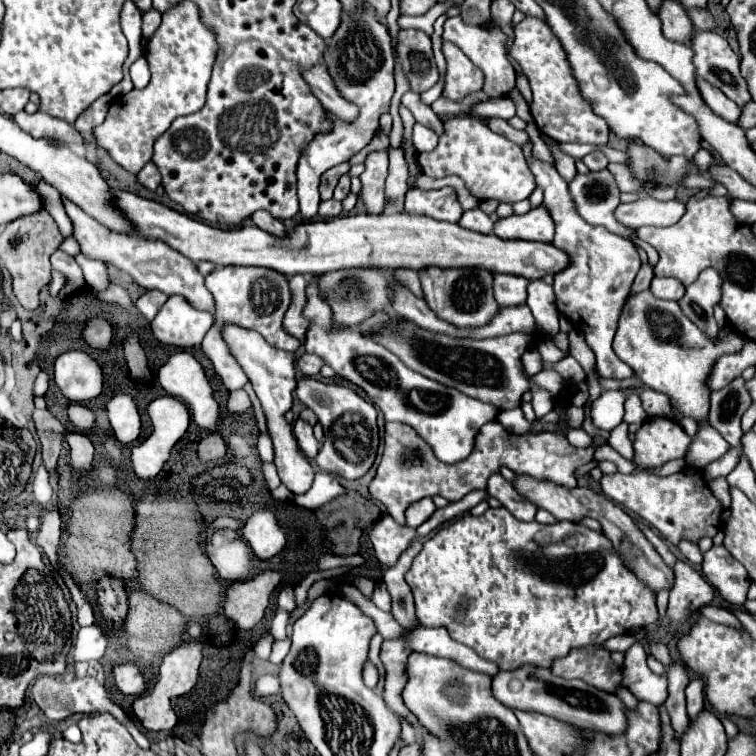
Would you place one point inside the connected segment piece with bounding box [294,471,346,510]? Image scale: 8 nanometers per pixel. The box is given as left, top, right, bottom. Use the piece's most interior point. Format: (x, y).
(325, 488)

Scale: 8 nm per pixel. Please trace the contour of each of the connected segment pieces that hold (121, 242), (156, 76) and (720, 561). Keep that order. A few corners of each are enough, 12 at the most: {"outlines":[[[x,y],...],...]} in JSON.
{"outlines":[[[64,199],[86,257],[144,289],[182,295],[216,319],[188,257],[162,241],[114,233]],[[192,1],[162,15],[144,89],[116,97],[96,145],[128,173],[202,109],[216,41]],[[724,545],[704,553],[702,571],[734,607],[744,605],[748,573]]]}

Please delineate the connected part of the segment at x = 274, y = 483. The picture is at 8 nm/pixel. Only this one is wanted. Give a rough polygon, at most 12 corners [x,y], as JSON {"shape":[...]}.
{"shape":[[264,463],[264,479],[268,489],[280,485],[280,477],[276,473],[276,467]]}

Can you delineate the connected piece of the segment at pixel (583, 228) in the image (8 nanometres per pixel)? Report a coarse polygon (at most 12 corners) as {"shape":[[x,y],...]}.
{"shape":[[524,155],[568,265],[557,308],[586,337],[600,377],[634,371],[612,337],[640,269],[628,239],[586,223],[552,165]]}

